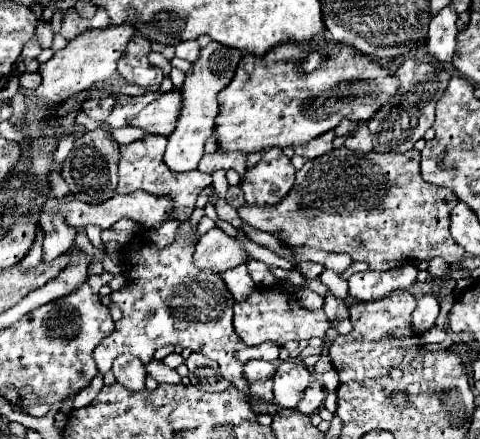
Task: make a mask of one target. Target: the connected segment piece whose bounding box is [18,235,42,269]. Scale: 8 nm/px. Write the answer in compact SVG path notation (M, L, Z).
M42 235L36 239L34 247L30 249L30 253L18 263L22 269L28 269L28 267L36 267L38 263L42 263Z

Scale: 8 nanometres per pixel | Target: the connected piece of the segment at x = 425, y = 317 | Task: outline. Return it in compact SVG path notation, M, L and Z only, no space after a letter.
M426 293L418 299L418 307L412 313L412 327L418 333L428 331L438 317L438 297L432 293Z

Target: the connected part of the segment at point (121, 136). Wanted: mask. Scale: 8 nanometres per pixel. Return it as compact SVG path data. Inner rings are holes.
M122 127L122 129L112 129L110 135L120 143L120 145L126 145L126 143L132 143L132 141L138 141L142 135L142 131L134 129L134 127Z

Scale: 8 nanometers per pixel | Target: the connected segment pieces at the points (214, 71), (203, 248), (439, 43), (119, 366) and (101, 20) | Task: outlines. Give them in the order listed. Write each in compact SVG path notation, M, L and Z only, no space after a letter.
M212 41L208 47L204 47L200 51L198 61L192 63L192 71L186 73L186 79L182 85L178 123L176 123L174 133L168 137L168 147L164 153L164 163L170 171L186 173L186 171L194 171L198 167L200 159L204 157L204 145L216 127L216 115L218 115L216 95L224 87L228 87L228 83L232 81L240 57L242 57L242 51Z
M212 227L206 235L200 237L194 253L196 267L218 271L218 275L250 259L252 257L244 243L240 243L234 235L224 233L220 227Z
M446 5L430 21L430 37L428 37L426 47L430 55L434 55L442 63L450 63L454 55L456 35L458 35L456 19L458 19L458 13L454 11L454 7Z
M120 355L114 361L112 371L116 375L116 381L122 383L126 389L130 389L130 391L144 389L146 369L144 369L144 363L136 355Z
M98 9L96 11L96 15L92 17L92 21L90 21L90 27L92 29L106 29L110 25L110 19L108 19L108 13L106 13L106 9Z

